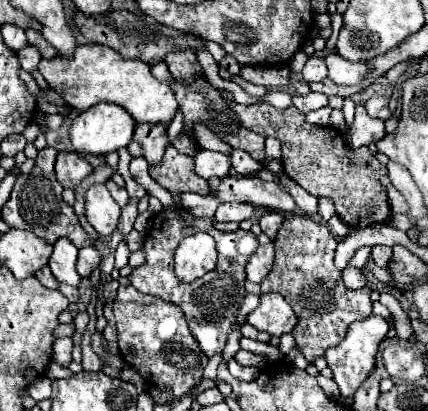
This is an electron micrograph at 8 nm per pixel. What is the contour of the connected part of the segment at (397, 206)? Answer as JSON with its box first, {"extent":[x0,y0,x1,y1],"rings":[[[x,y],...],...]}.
{"extent":[381,176,409,214],"rings":[[[387,176],[382,177],[381,183],[386,187],[392,213],[407,214],[409,210],[408,205],[404,197],[393,187],[389,178]]]}

